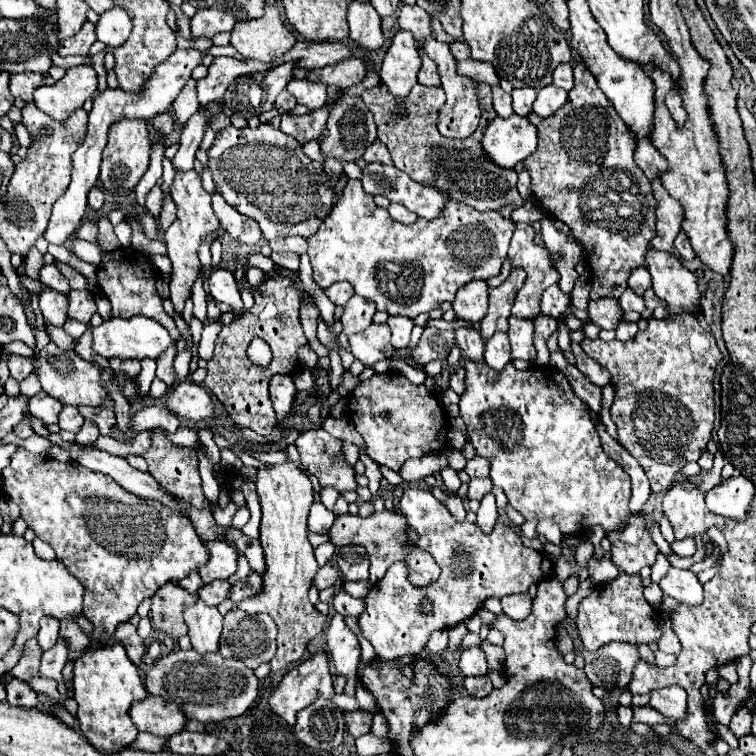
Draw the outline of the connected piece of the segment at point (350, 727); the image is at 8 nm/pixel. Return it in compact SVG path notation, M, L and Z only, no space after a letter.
M351 711L351 713L345 713L345 723L347 723L347 731L351 737L361 737L365 733L369 733L371 729L371 719L373 715L371 713L365 713L365 711Z

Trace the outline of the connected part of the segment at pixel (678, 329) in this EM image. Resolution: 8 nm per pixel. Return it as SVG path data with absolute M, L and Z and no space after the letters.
M665 317L649 319L649 327L639 331L631 341L601 341L585 339L581 343L583 351L601 363L611 373L611 383L615 387L615 403L611 407L611 419L619 429L619 441L623 447L637 459L645 475L651 481L653 493L663 493L671 487L677 471L685 463L697 461L707 447L713 429L713 411L715 411L715 367L723 359L715 337L701 327L697 317Z

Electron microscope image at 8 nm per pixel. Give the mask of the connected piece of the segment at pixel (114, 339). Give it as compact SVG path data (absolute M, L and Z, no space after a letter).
M129 317L129 319L111 319L95 327L93 331L93 351L103 355L105 359L155 359L159 353L163 353L171 345L171 337L165 327L161 327L157 321L149 317Z

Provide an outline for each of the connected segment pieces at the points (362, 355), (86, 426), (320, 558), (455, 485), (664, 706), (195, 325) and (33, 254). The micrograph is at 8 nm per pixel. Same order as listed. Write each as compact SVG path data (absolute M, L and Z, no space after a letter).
M371 323L365 331L351 335L351 353L355 359L359 359L363 365L371 367L377 361L389 359L393 355L393 345L389 341L389 327Z
M85 420L83 423L83 427L81 427L81 431L77 433L77 437L75 437L75 441L77 443L81 443L81 445L91 445L91 443L95 443L97 441L97 437L99 437L99 429L97 429L97 425L93 425L93 421Z
M330 543L321 544L315 549L315 557L320 567L323 567L332 557L335 551L335 546Z
M451 467L441 469L441 477L443 477L445 487L447 487L451 493L457 493L457 491L459 491L461 481L459 481L459 477L457 477L457 471L455 471L455 469L451 469Z
M663 687L651 693L651 707L665 717L683 719L685 717L687 693L681 687Z
M191 319L189 321L189 327L191 327L191 335L193 335L193 345L191 345L191 351L193 351L193 361L191 361L191 373L195 373L197 369L197 361L199 361L199 355L197 355L197 347L199 347L199 341L201 341L201 331L203 331L203 323L199 319Z
M33 247L33 249L27 253L27 257L25 257L25 273L27 273L33 281L37 281L37 269L41 269L41 265L43 265L43 255Z

